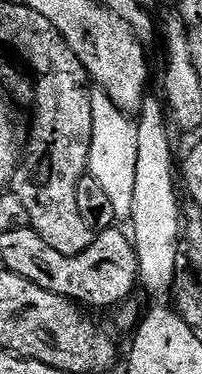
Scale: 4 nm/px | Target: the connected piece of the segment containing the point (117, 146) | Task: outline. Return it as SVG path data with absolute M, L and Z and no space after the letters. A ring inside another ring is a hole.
M94 90L91 94L91 153L87 171L108 194L117 221L128 221L131 217L131 201L135 197L135 161L138 154L136 122L117 108L106 91Z

